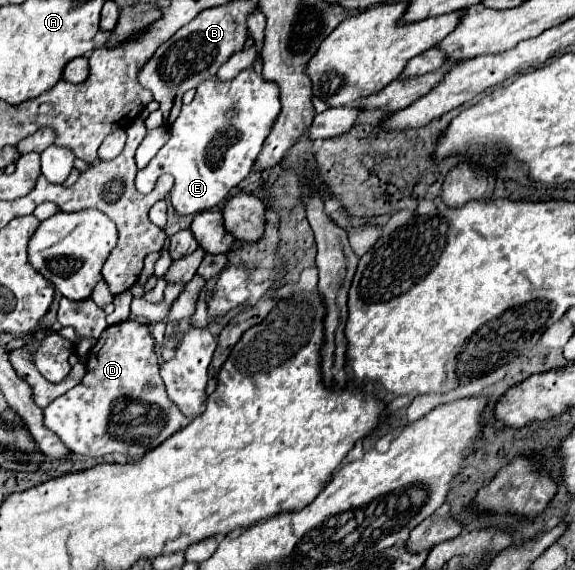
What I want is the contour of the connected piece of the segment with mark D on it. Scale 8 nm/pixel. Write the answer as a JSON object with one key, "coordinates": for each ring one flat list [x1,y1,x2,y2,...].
{"coordinates":[[123,321,111,325,103,331,95,347,89,351,85,361,87,375,83,381,69,389,65,395,57,397,47,409,43,409,43,423,65,443,71,453,87,457,103,457,107,453,125,453,131,459,141,457,153,447,161,445,175,431,183,429,189,419,179,411,179,407,169,399,165,385,157,367,155,339,151,337,149,325,139,325,135,321]]}

